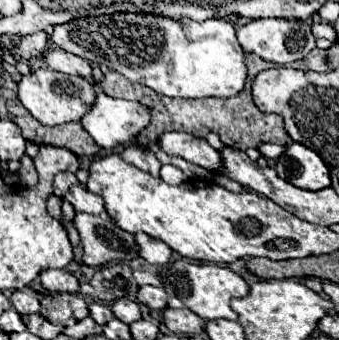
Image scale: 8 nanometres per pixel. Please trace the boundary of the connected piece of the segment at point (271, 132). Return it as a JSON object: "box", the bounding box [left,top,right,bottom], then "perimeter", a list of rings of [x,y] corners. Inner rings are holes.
{"box":[97,53,289,151],"perimeter":[[[247,53],[245,55],[245,63],[247,63],[247,69],[249,69],[249,77],[247,77],[245,89],[239,95],[229,97],[229,99],[213,99],[213,97],[209,97],[209,99],[171,99],[171,97],[157,95],[155,91],[151,91],[145,85],[129,81],[127,77],[123,77],[117,71],[105,73],[103,81],[99,81],[97,85],[99,85],[101,91],[105,91],[111,97],[133,99],[133,101],[139,101],[139,103],[143,103],[145,107],[151,109],[153,119],[137,137],[137,143],[143,145],[143,147],[147,147],[149,143],[157,143],[159,135],[165,133],[165,131],[183,131],[183,133],[191,133],[195,137],[205,137],[207,133],[213,131],[213,133],[217,133],[221,137],[221,141],[227,147],[235,147],[235,149],[241,149],[241,151],[245,151],[249,147],[259,147],[261,143],[267,143],[267,141],[277,143],[277,145],[287,145],[289,135],[287,135],[287,131],[283,127],[281,117],[273,115],[273,113],[259,111],[255,107],[255,103],[253,103],[253,97],[251,97],[251,85],[253,85],[255,75],[261,73],[263,69],[273,67],[273,65],[269,61],[263,61],[255,53]]]}

